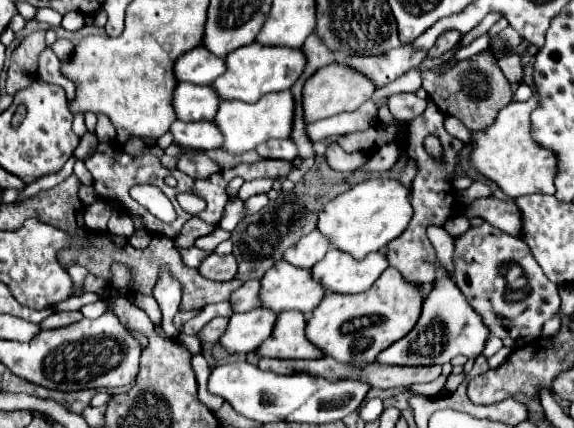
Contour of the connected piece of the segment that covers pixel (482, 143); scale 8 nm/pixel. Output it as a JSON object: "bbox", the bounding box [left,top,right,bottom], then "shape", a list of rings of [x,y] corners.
{"bbox":[469,95,557,199],"shape":[[[535,95],[525,103],[511,101],[507,107],[499,111],[497,119],[485,131],[471,133],[471,143],[469,143],[471,165],[481,175],[495,181],[499,189],[511,199],[527,193],[549,193],[549,195],[555,193],[553,187],[553,177],[557,169],[555,155],[549,149],[533,145],[529,137],[529,115],[535,109],[535,105],[537,105]]]}

